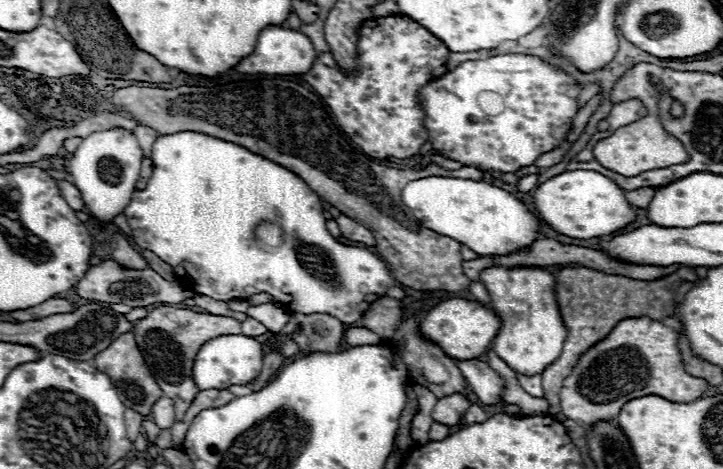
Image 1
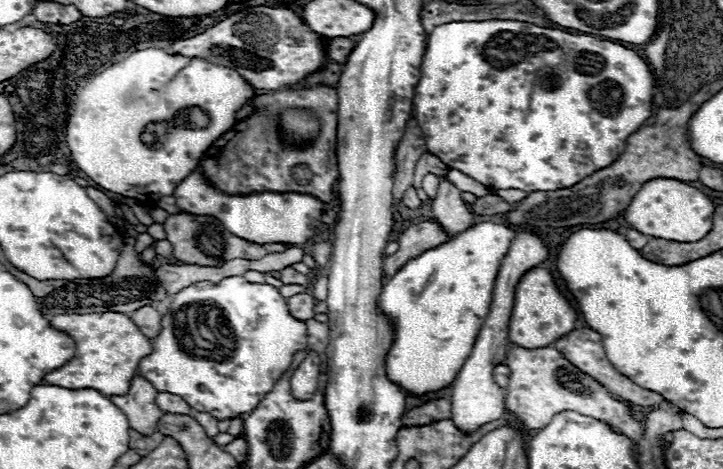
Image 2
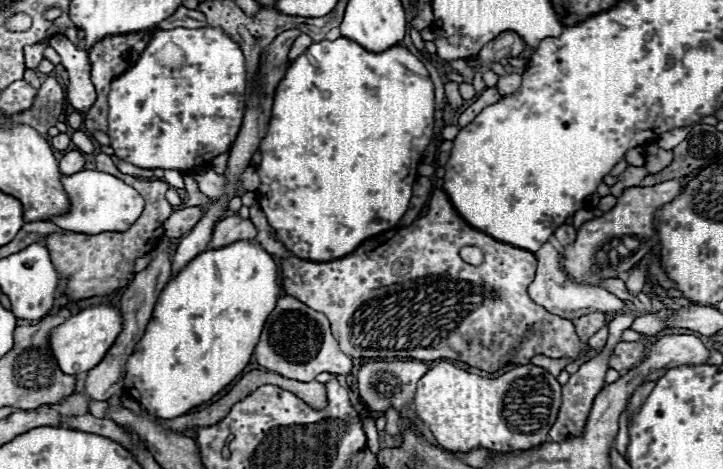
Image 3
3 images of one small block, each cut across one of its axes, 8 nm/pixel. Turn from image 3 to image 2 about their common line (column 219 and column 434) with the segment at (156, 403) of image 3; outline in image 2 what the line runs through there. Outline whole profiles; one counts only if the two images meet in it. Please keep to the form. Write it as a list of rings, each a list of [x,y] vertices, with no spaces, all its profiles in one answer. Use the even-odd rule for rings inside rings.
[[[480,222],[460,236],[408,260],[396,276],[388,279],[380,292],[378,308],[394,324],[394,342],[386,354],[386,376],[390,382],[412,396],[426,396],[452,384],[456,372],[460,372],[460,364],[470,356],[472,344],[482,328],[484,316],[488,314],[498,268],[502,258],[508,254],[514,236],[514,230],[508,226]]]

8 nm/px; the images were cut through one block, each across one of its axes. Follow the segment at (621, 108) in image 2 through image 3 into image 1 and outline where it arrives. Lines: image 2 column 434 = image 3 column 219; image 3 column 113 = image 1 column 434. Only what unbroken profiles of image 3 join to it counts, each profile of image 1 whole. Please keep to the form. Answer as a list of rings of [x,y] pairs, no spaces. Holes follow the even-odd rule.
[[[502,54],[486,60],[462,62],[458,68],[446,72],[422,90],[422,102],[426,106],[424,124],[428,128],[428,140],[436,150],[442,150],[450,160],[458,160],[470,166],[482,166],[484,170],[494,168],[502,172],[514,172],[522,166],[530,166],[540,154],[550,152],[558,148],[560,142],[564,142],[564,134],[570,128],[570,120],[578,112],[576,98],[566,96],[566,90],[574,86],[576,82],[572,76],[564,74],[560,68],[550,68],[536,56]],[[482,92],[496,92],[504,102],[504,110],[496,116],[486,114],[478,106],[478,94]]]

